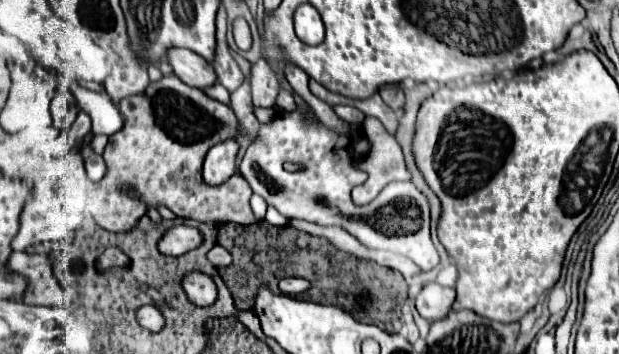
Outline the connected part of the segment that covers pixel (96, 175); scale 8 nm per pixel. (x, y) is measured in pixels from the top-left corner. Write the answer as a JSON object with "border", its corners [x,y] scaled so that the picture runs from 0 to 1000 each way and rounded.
{"border":[[[137,412],[131,424],[131,441],[137,446],[137,480],[141,480],[141,497],[150,508],[150,514],[160,514],[171,489],[171,466],[166,463],[166,446],[157,441],[144,412]]]}

